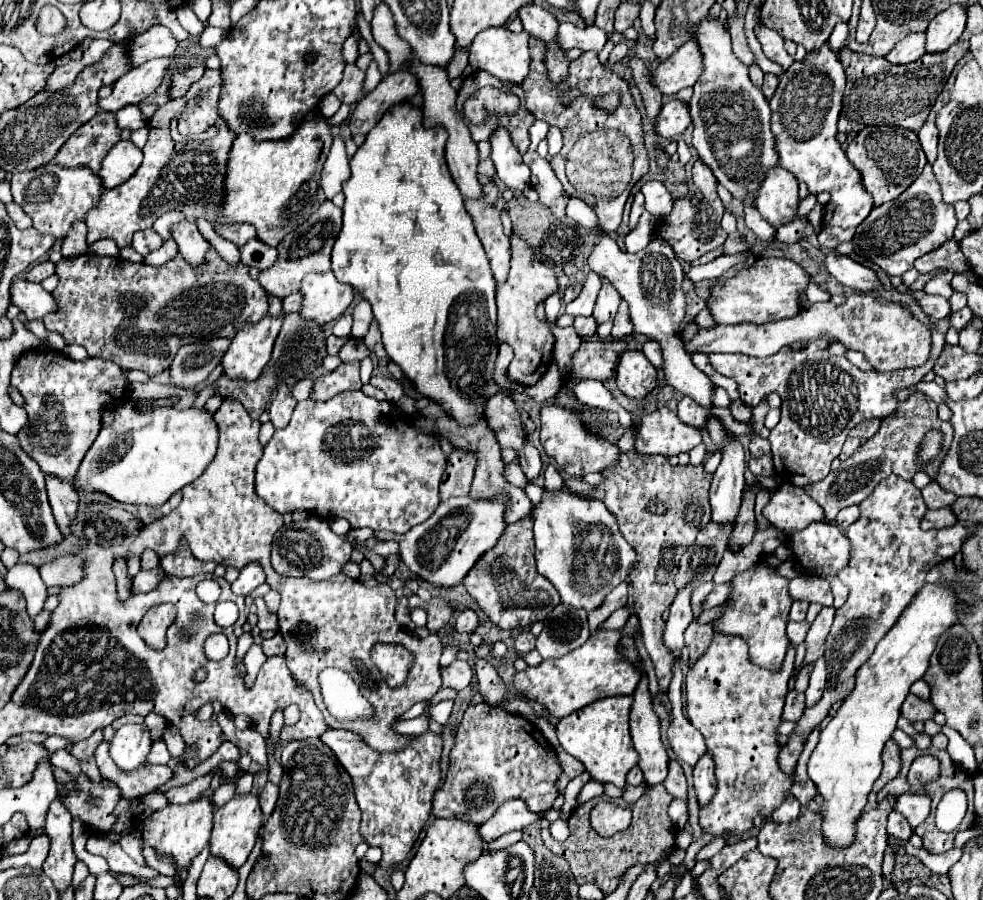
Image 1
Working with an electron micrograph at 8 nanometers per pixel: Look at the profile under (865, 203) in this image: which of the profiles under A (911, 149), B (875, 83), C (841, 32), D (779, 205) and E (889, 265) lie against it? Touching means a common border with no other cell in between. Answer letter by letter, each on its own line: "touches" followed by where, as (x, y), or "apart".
A: touches (860, 178)
B: touches (845, 82)
C: touches (831, 48)
D: touches (791, 173)
E: touches (865, 218)

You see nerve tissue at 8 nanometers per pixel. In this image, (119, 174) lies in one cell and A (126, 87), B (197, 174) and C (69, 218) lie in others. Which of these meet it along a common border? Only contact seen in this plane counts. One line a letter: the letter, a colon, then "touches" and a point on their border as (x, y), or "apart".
A: apart
B: touches (132, 175)
C: touches (101, 180)

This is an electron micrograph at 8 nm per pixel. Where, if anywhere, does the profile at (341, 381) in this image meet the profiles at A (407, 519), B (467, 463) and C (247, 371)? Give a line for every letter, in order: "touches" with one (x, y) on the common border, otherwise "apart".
A: touches (334, 395)
B: apart
C: apart

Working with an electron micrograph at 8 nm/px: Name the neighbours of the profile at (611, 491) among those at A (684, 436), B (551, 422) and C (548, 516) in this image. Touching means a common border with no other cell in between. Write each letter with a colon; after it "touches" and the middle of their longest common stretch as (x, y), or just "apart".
A: touches (650, 453)
B: touches (614, 465)
C: touches (620, 530)

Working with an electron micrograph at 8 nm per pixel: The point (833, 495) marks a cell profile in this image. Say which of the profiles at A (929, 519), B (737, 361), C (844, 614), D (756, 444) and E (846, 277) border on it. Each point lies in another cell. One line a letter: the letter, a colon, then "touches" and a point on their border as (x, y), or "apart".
A: apart
B: touches (819, 480)
C: touches (884, 479)
D: apart
E: apart

